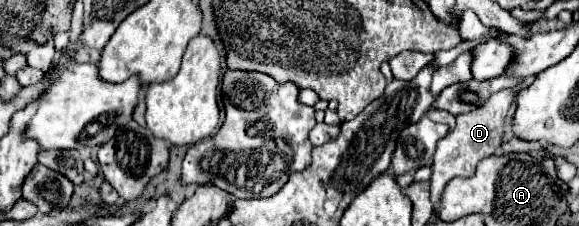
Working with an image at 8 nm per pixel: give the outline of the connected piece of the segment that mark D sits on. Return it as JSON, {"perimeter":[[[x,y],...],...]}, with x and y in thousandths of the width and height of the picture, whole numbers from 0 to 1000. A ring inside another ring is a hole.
{"perimeter":[[[895,385],[884,394],[867,394],[853,420],[846,420],[846,438],[801,509],[788,509],[788,562],[777,597],[763,606],[756,624],[756,659],[750,686],[750,730],[746,730],[746,898],[750,916],[756,916],[760,898],[760,863],[770,827],[770,810],[784,783],[812,783],[822,757],[822,730],[836,704],[846,695],[860,650],[864,650],[864,615],[867,615],[867,562],[870,562],[870,518],[877,500],[877,473],[884,456],[884,438],[891,429]]]}

